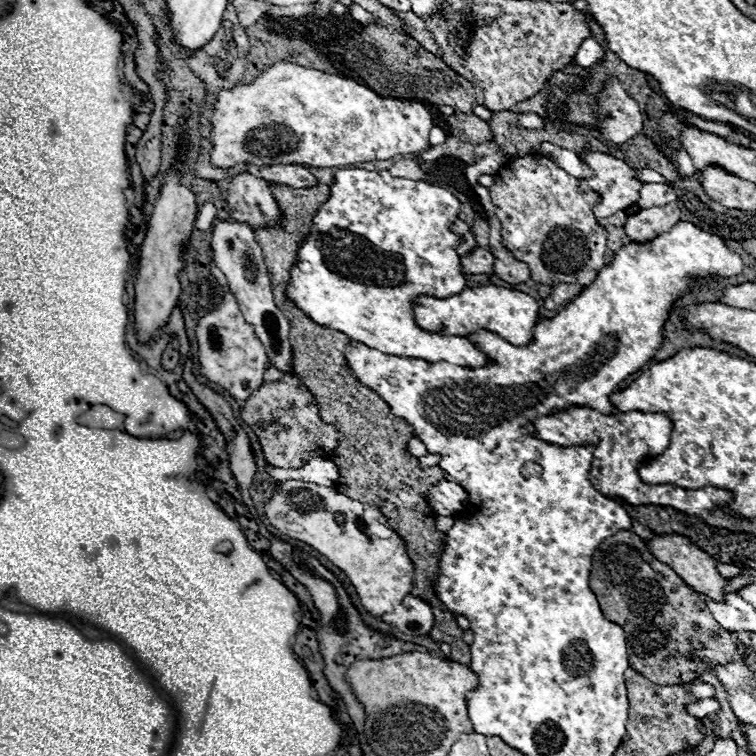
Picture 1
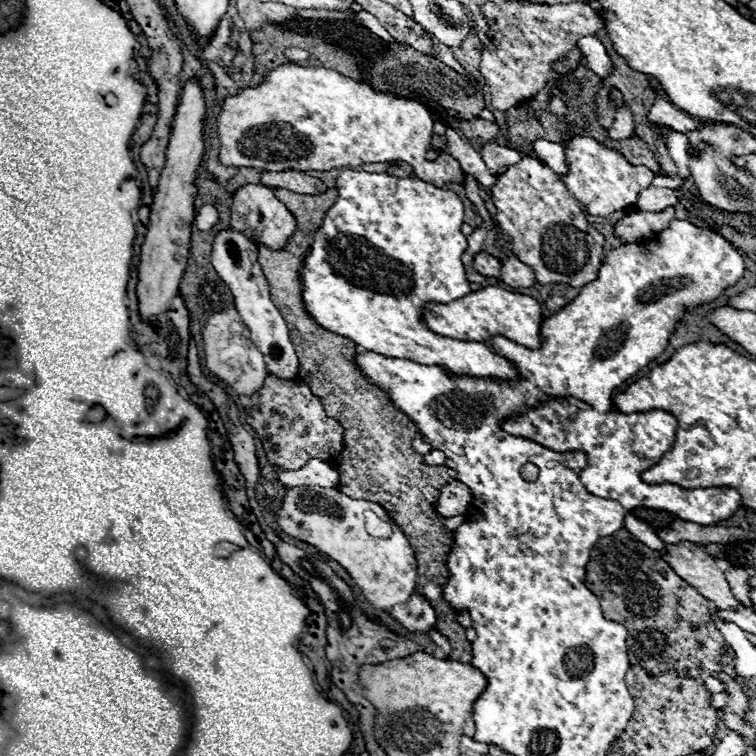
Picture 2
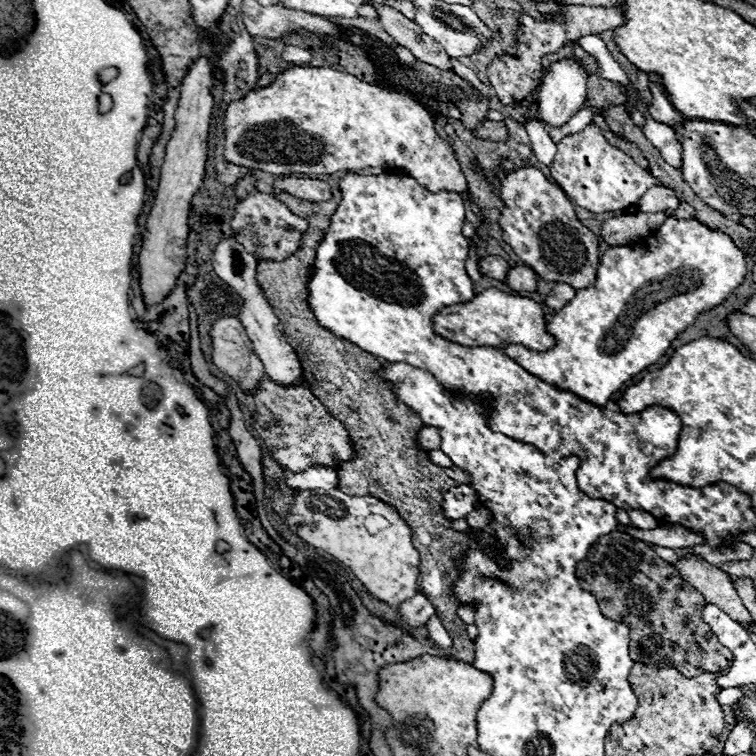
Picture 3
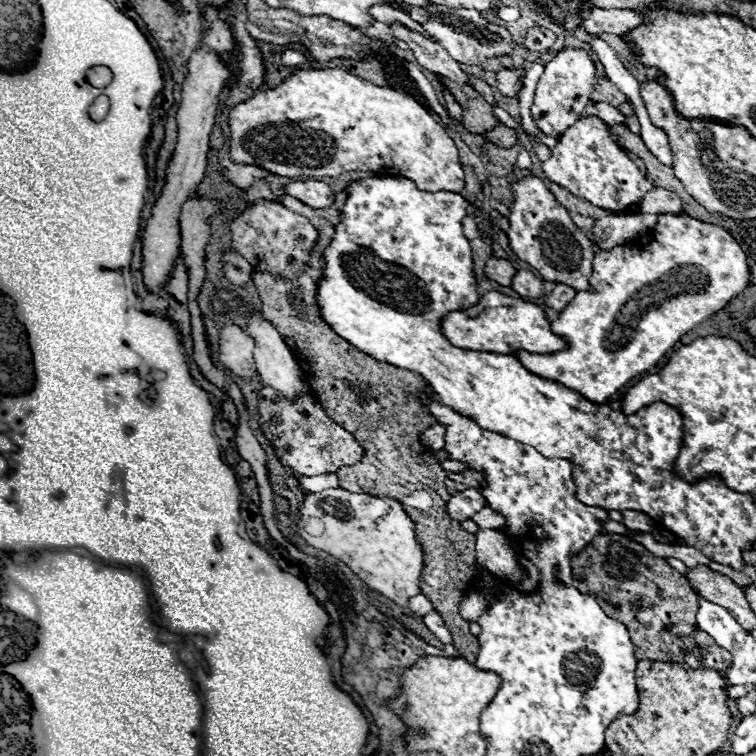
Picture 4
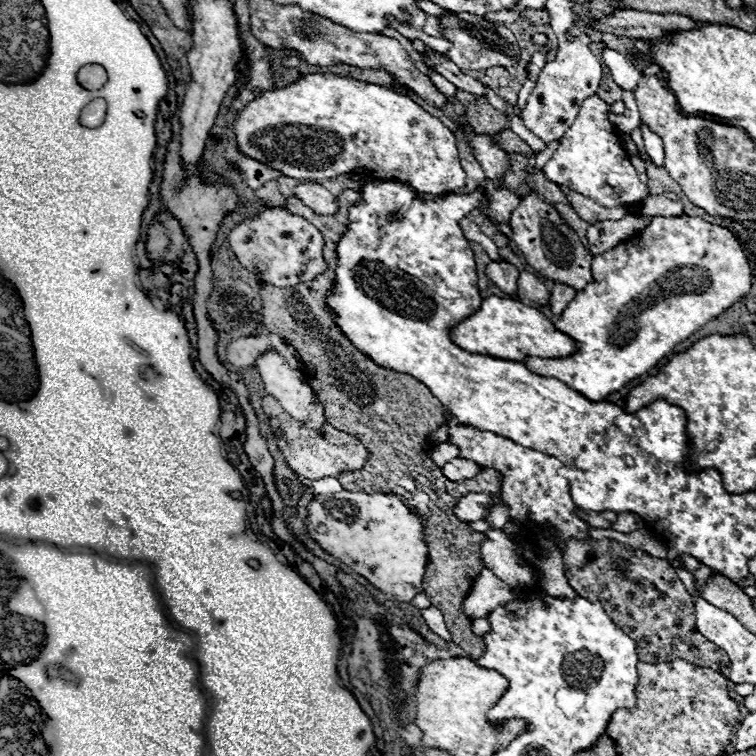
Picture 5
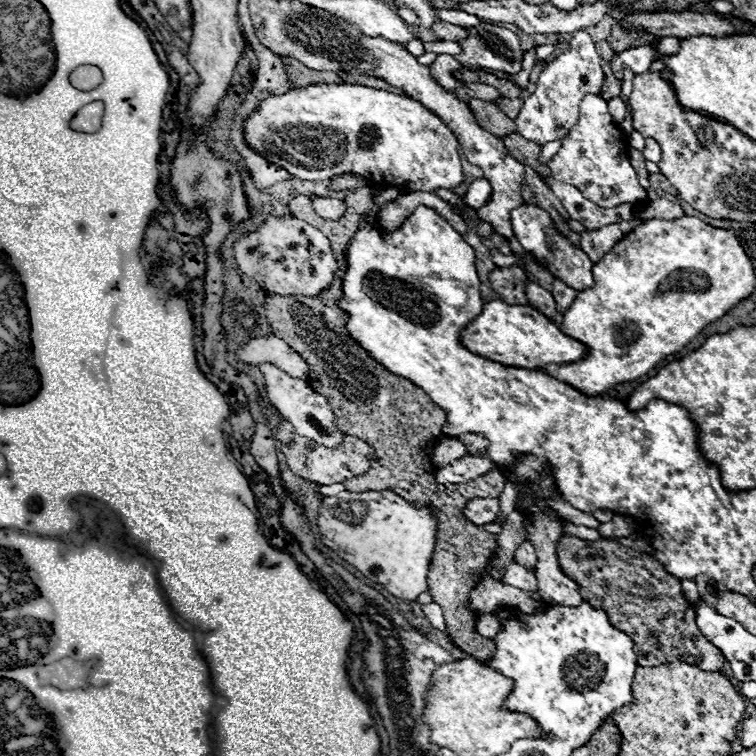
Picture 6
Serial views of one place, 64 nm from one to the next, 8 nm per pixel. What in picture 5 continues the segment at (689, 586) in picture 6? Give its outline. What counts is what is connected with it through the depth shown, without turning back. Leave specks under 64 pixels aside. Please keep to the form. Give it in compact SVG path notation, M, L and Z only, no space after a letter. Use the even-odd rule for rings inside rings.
M706 566L700 567L693 573L692 580L694 582L694 588L698 593L701 592L707 577L709 577L711 574L713 574L713 570Z

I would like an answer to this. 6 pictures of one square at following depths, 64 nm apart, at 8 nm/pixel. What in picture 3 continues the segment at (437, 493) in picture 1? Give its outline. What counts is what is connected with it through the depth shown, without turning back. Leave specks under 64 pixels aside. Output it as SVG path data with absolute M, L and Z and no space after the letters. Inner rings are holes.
M460 484L460 486L452 486L446 494L444 494L444 502L442 502L442 514L450 520L456 518L466 518L472 510L476 510L478 506L478 496L476 492L468 486L468 484Z

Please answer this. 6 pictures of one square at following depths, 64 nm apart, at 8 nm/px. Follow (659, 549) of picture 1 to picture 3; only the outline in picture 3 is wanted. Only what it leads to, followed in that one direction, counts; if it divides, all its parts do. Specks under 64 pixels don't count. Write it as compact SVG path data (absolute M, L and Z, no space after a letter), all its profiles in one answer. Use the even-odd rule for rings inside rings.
M678 554L678 562L674 564L674 568L678 568L680 576L690 586L698 588L698 592L704 596L706 602L718 604L718 608L722 608L730 618L734 618L742 624L752 622L752 616L746 610L746 606L742 604L740 596L736 594L732 580L718 566L706 562L700 556L684 558L682 554Z

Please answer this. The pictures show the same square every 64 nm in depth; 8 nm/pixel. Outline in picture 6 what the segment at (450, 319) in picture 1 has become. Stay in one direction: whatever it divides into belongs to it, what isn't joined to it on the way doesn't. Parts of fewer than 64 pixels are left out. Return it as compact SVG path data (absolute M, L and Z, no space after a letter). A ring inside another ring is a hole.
M504 300L484 302L484 310L468 326L462 328L460 340L464 348L474 354L506 366L518 366L528 370L538 370L540 364L576 362L586 354L584 344L560 332L560 328L550 318L546 318L532 306L506 304Z

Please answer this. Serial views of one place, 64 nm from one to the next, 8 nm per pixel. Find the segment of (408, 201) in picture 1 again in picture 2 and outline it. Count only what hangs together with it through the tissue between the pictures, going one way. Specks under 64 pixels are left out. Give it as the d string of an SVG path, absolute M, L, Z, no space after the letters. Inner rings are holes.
M346 168L338 172L336 192L338 198L326 212L322 228L314 234L306 264L302 266L302 304L306 304L314 322L382 356L408 358L426 366L444 364L454 374L514 378L518 374L516 368L486 348L486 344L438 336L420 320L426 302L452 302L470 292L470 282L460 260L468 246L466 236L460 232L464 222L462 200L454 192L418 178L396 178L386 172L370 174Z

